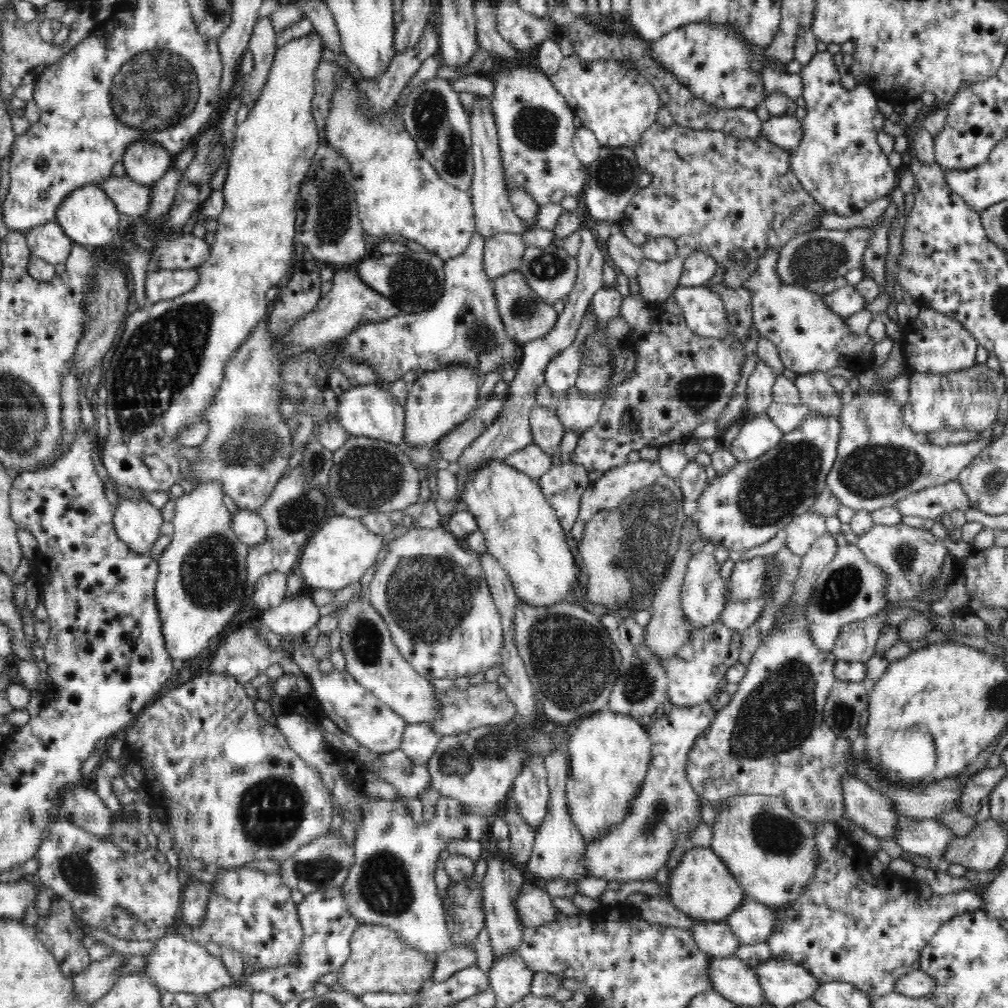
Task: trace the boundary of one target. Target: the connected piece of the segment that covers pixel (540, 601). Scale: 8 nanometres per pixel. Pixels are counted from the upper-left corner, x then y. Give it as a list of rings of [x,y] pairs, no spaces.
[[[494,460],[476,473],[469,474],[463,502],[468,505],[467,512],[476,518],[479,530],[484,534],[487,551],[508,574],[520,601],[532,607],[552,607],[560,602],[572,600],[574,586],[577,586],[576,580],[583,566],[574,556],[574,551],[568,543],[568,534],[562,529],[537,480],[532,480],[528,474],[506,465],[504,460]]]

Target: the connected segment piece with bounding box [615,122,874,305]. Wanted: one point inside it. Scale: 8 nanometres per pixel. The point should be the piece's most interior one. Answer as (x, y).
(711, 192)

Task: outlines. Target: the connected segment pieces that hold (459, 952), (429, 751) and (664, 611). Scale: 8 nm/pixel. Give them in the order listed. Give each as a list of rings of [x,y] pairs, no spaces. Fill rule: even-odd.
[[[452,947],[438,954],[437,964],[431,980],[428,982],[441,982],[451,978],[456,972],[477,964],[478,954],[476,950],[464,947]]]
[[[428,723],[407,724],[404,729],[401,749],[416,764],[426,766],[442,737]]]
[[[687,518],[687,522],[681,531],[680,541],[678,541],[678,552],[674,554],[674,560],[672,560],[672,564],[670,564],[670,568],[666,572],[666,578],[664,578],[664,582],[661,582],[652,606],[649,607],[651,618],[645,626],[645,642],[647,643],[648,650],[659,662],[662,662],[662,665],[670,656],[674,656],[683,644],[690,640],[692,632],[696,630],[685,619],[685,614],[682,610],[684,607],[682,607],[681,590],[687,571],[687,564],[692,556],[690,546],[700,537],[698,527],[692,523],[690,518]]]

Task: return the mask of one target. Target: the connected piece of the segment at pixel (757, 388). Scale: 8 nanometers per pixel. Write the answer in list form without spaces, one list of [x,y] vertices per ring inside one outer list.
[[[759,360],[747,381],[747,411],[744,417],[757,418],[768,410],[773,402],[773,386],[776,377],[780,375],[795,380],[797,373],[784,369],[784,372],[774,372],[767,364]]]

